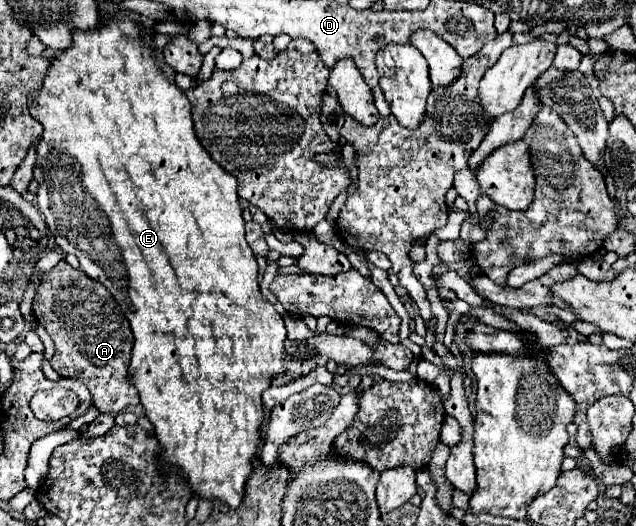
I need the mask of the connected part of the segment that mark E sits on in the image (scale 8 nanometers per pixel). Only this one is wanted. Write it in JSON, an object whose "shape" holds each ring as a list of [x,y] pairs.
{"shape":[[[128,16],[118,20],[114,18],[110,24],[88,30],[88,32],[74,32],[72,46],[56,56],[48,68],[44,78],[44,86],[40,92],[30,94],[30,114],[42,122],[44,132],[38,144],[38,162],[34,168],[34,178],[38,180],[36,192],[36,208],[42,212],[48,236],[56,240],[56,244],[66,252],[74,254],[80,260],[80,268],[102,282],[116,302],[122,306],[126,314],[132,334],[134,334],[134,348],[128,366],[128,378],[136,386],[140,394],[140,402],[146,410],[146,418],[154,426],[154,434],[160,442],[162,454],[156,456],[158,468],[176,468],[178,476],[190,486],[190,492],[200,500],[220,500],[228,504],[232,510],[240,508],[244,498],[246,480],[254,472],[254,460],[260,452],[260,426],[264,422],[264,404],[262,392],[270,388],[272,378],[284,372],[282,354],[284,354],[284,340],[286,328],[282,314],[262,296],[258,286],[258,262],[254,258],[252,248],[244,240],[244,218],[242,208],[238,204],[236,194],[236,180],[226,170],[222,170],[202,148],[194,134],[190,102],[186,94],[174,84],[174,70],[162,60],[162,54],[152,48],[152,30],[146,30],[142,24],[132,22]]]}

